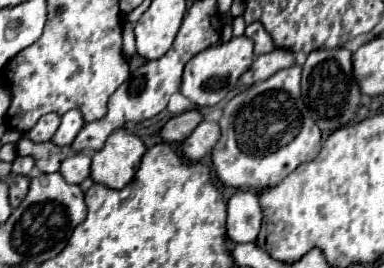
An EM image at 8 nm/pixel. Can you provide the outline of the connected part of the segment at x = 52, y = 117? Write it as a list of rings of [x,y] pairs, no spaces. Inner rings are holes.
[[[55,113],[43,115],[43,117],[37,121],[37,125],[27,133],[27,137],[29,137],[33,143],[51,141],[51,137],[55,135],[59,123],[61,123],[61,117],[59,117],[59,115],[55,115]]]

